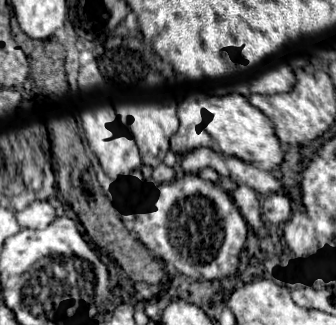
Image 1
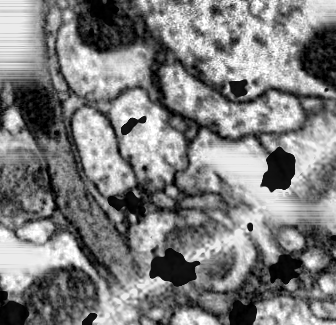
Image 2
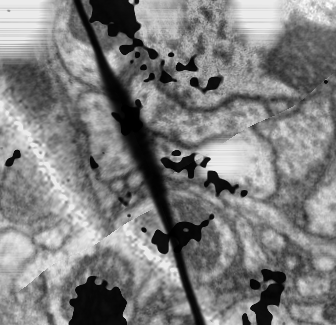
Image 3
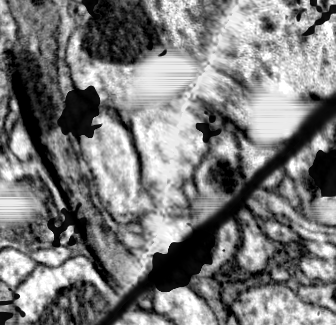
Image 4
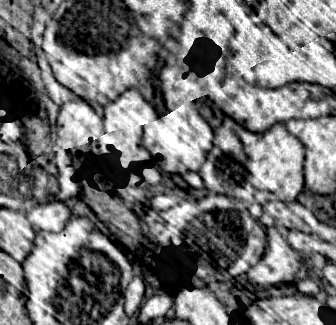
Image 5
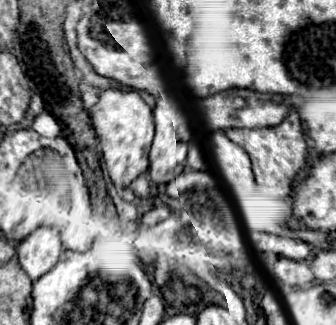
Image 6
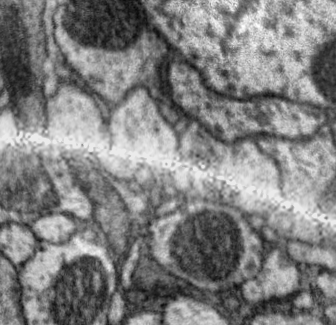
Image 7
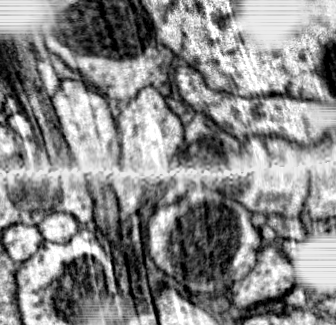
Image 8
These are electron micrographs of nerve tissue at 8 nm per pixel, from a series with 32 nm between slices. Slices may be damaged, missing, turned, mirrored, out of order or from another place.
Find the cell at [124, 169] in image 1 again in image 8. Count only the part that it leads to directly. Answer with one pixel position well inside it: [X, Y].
[85, 121]

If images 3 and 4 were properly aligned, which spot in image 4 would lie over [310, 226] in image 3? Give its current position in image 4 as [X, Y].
[315, 218]

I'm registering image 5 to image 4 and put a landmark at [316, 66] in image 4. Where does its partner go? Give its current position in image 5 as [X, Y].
[298, 57]

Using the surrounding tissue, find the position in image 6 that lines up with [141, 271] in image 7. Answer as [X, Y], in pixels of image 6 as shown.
[173, 274]

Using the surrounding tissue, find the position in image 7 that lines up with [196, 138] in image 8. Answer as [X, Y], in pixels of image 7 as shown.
[190, 150]

